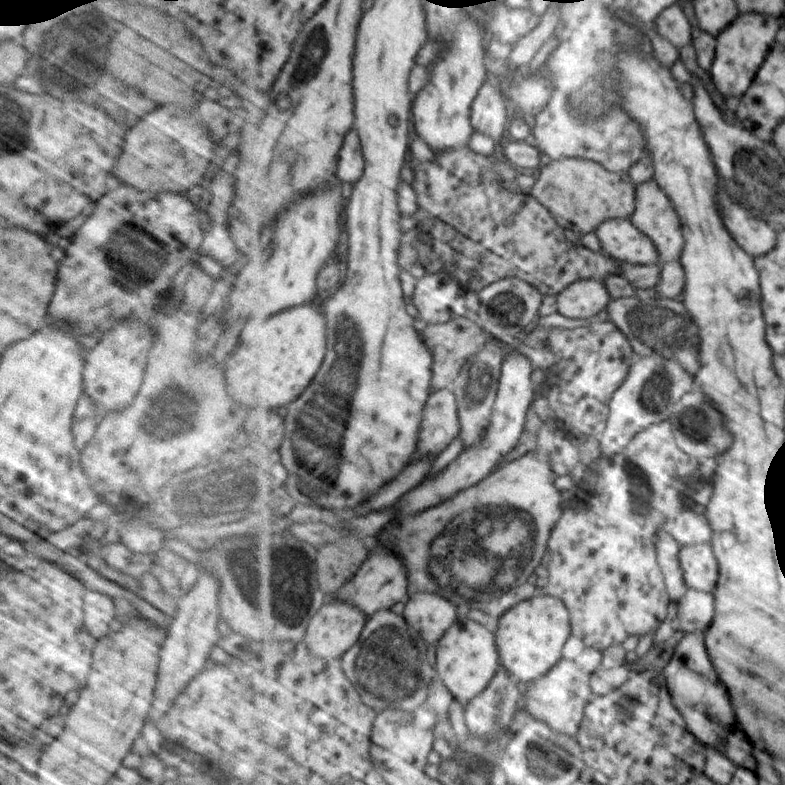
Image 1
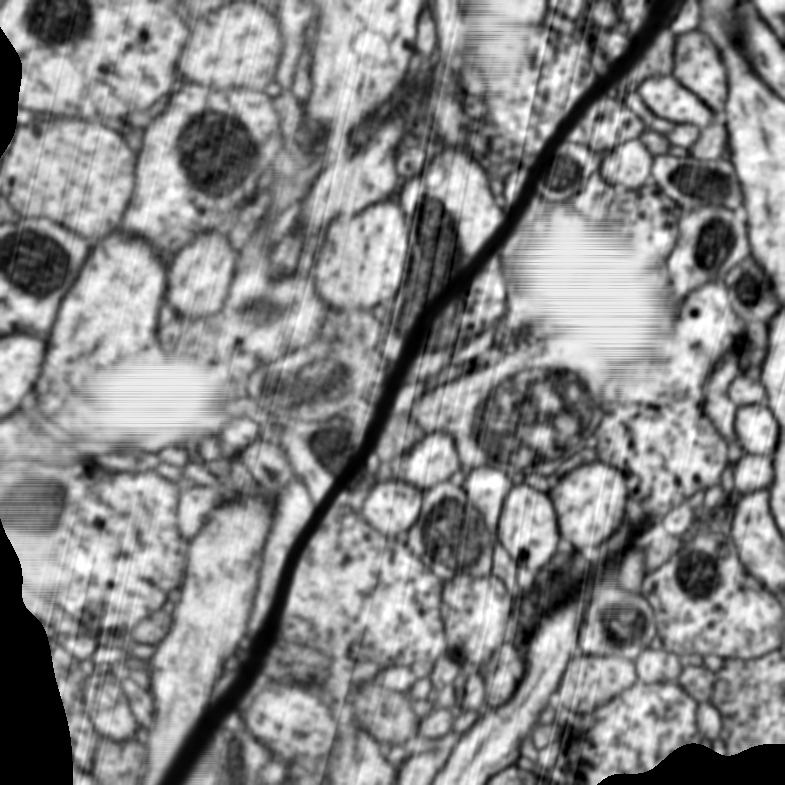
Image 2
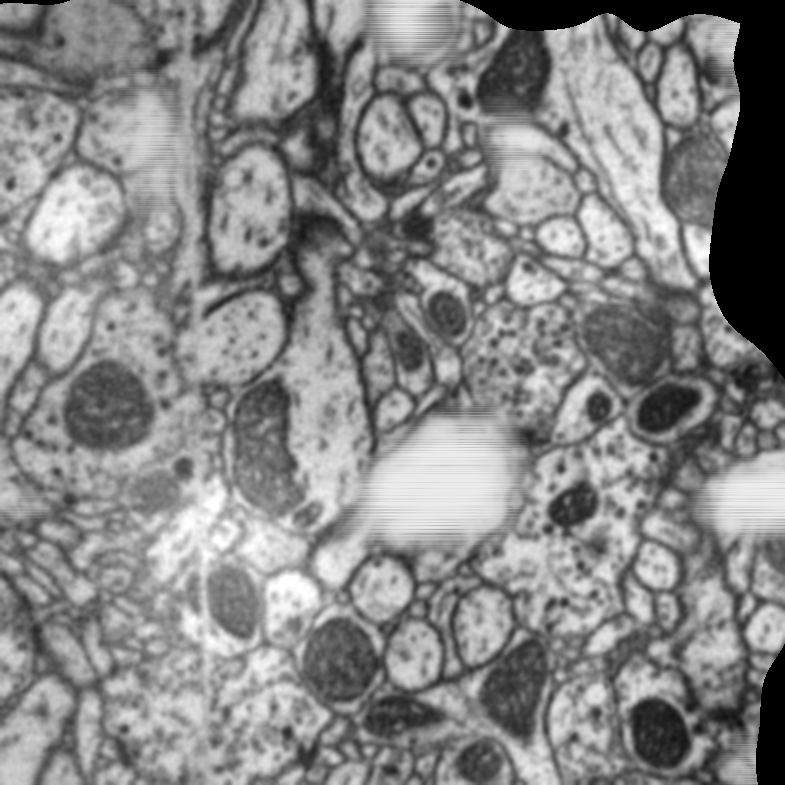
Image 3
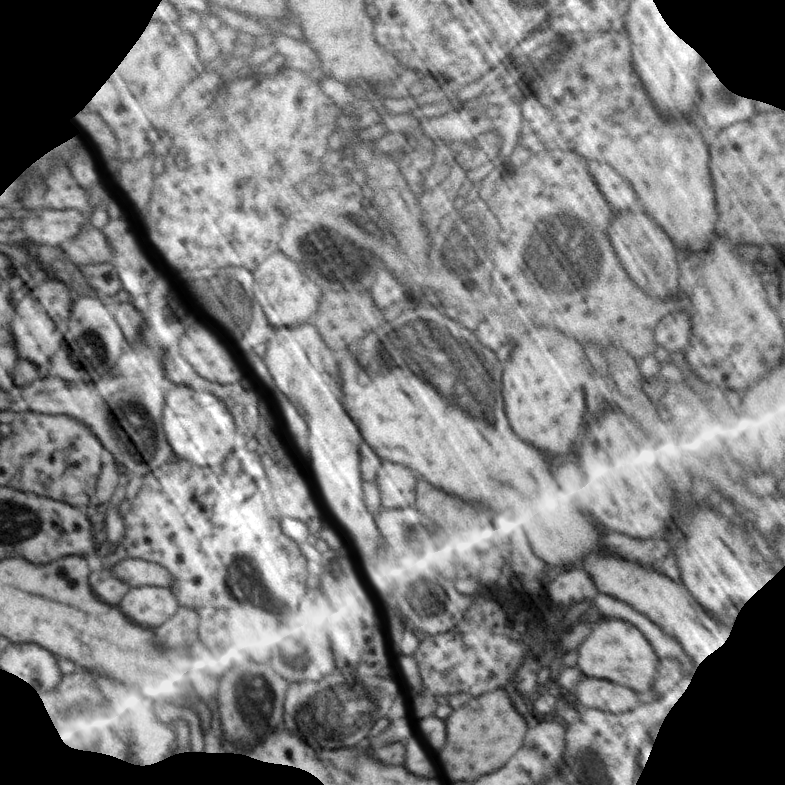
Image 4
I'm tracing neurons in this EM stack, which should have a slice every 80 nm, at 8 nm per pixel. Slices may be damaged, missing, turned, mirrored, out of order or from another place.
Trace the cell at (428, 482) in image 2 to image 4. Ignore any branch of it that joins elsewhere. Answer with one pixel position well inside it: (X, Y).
(302, 366)

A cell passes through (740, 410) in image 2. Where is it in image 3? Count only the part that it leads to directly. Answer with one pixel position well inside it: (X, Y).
(658, 569)

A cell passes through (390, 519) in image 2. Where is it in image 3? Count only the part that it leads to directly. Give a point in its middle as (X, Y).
(290, 599)

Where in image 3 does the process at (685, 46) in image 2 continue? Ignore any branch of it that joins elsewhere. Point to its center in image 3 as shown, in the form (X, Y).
(608, 240)

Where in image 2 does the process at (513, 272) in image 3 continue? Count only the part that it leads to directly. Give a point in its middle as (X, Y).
(626, 169)

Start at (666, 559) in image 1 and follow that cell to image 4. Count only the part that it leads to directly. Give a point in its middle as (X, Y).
(135, 572)

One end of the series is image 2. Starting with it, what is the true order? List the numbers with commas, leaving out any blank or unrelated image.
2, 1, 4, 3

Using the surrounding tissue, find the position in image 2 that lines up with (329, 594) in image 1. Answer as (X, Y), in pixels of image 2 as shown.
(389, 463)

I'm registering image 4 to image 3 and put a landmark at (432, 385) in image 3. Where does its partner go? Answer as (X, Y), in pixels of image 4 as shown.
(390, 545)

